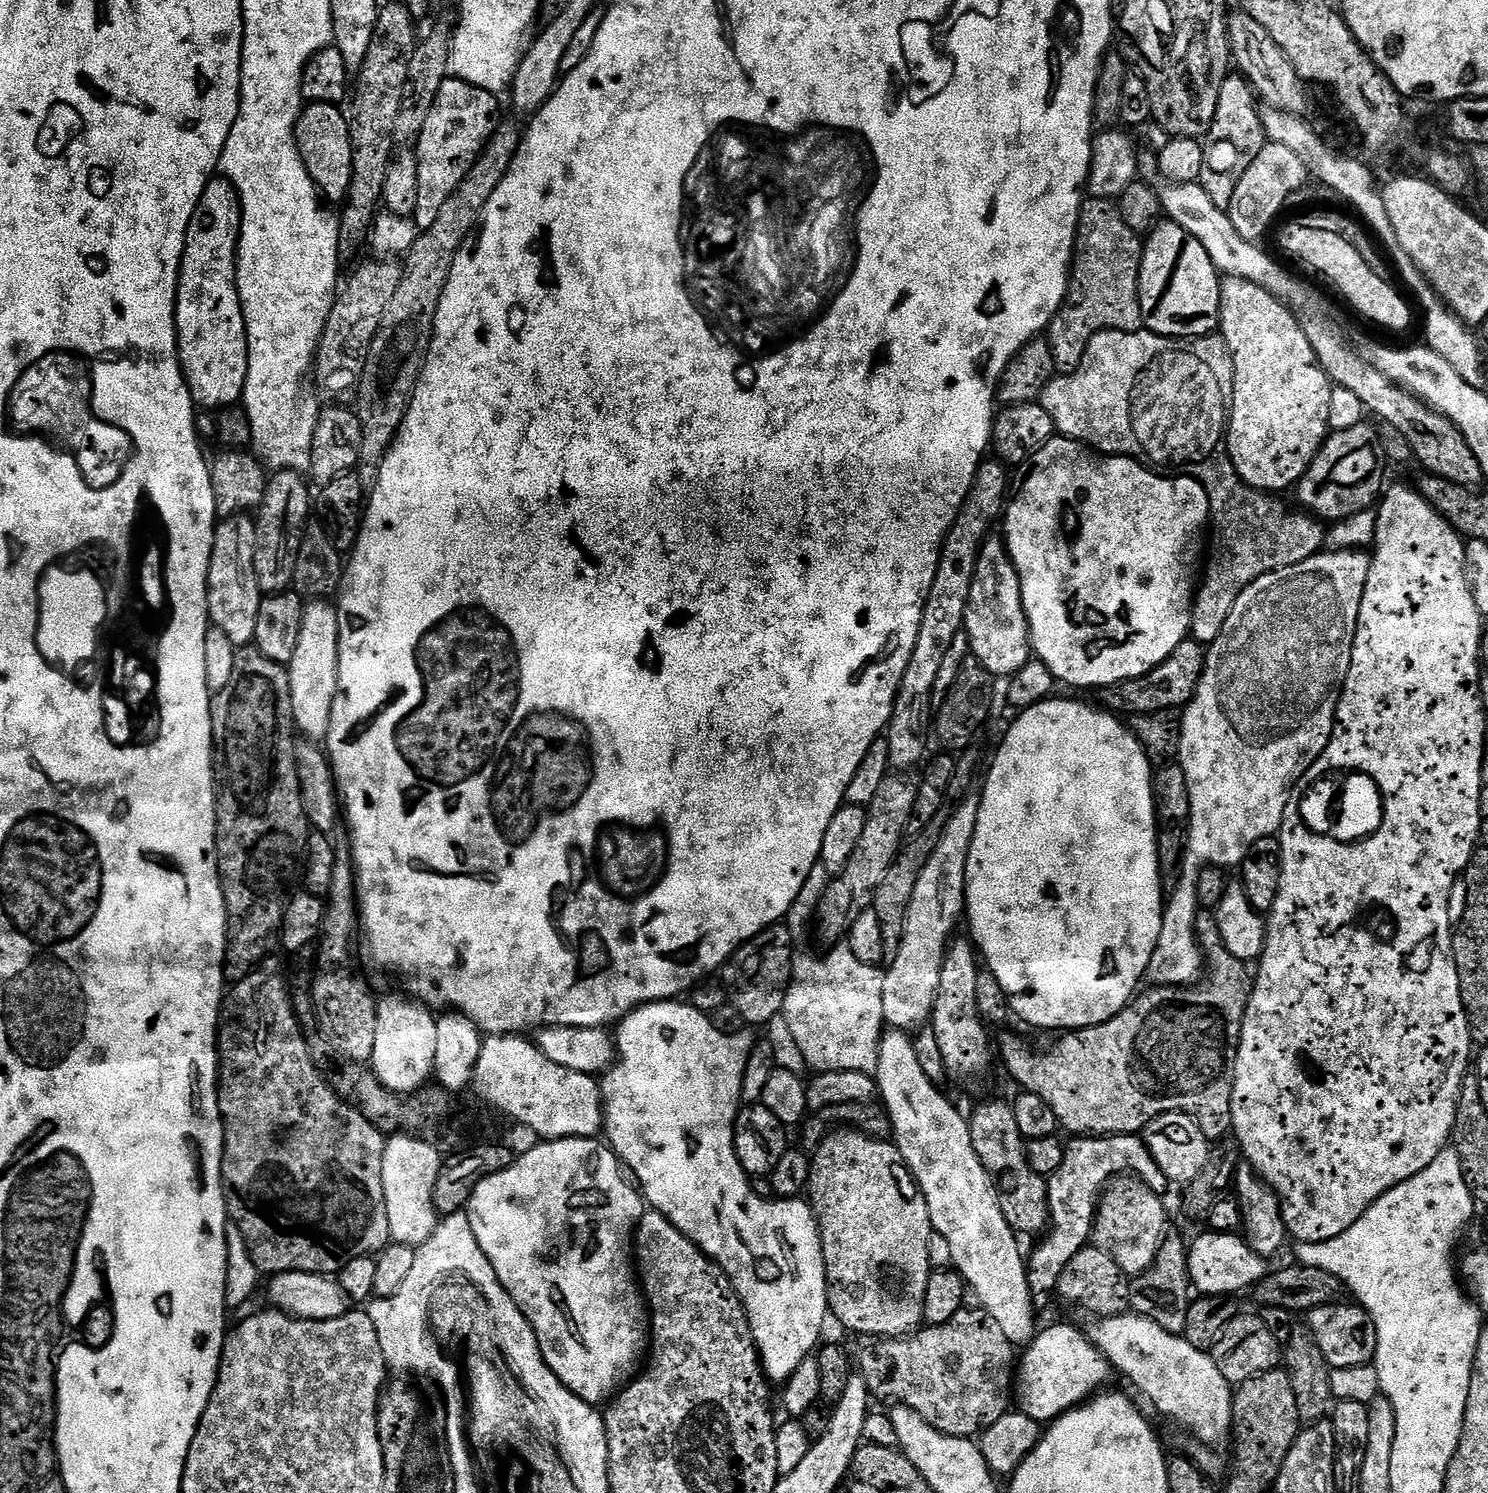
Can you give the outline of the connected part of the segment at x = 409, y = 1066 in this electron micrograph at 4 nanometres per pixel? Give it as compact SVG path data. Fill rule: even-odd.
M411 995L388 996L376 1006L378 1026L374 1030L374 1054L370 1061L372 1073L391 1092L416 1092L433 1079L434 1053L437 1052L437 1017L433 1009Z

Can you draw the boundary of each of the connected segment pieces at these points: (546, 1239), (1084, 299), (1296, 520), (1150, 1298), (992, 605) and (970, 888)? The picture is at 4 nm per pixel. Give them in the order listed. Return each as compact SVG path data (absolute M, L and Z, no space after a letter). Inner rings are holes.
M657 1002L645 1004L643 1008L635 1008L632 1013L615 1025L614 1039L618 1059L607 1072L603 1073L599 1081L600 1094L604 1098L602 1132L605 1137L608 1135L608 1140L612 1143L618 1159L616 1160L615 1154L606 1145L596 1144L600 1142L592 1138L540 1142L537 1148L530 1149L524 1157L521 1155L516 1158L508 1169L478 1182L477 1188L473 1190L472 1197L468 1200L466 1211L470 1230L474 1230L474 1238L478 1238L478 1246L482 1246L482 1254L490 1258L490 1266L494 1266L494 1274L498 1274L498 1282L502 1282L510 1298L514 1298L522 1314L526 1314L526 1318L532 1323L532 1329L538 1338L540 1349L550 1370L558 1374L558 1378L571 1392L578 1394L578 1398L582 1398L590 1405L600 1406L611 1401L641 1371L646 1360L646 1353L650 1348L650 1309L641 1285L638 1283L637 1269L634 1267L634 1237L636 1228L640 1225L640 1219L646 1211L644 1200L639 1196L643 1192L645 1198L652 1203L649 1205L655 1211L661 1212L679 1232L686 1234L686 1238L690 1238L690 1242L697 1244L728 1276L732 1288L744 1303L744 1309L752 1327L752 1337L760 1352L760 1363L764 1365L764 1375L769 1381L788 1380L790 1374L794 1374L794 1370L798 1370L798 1366L802 1366L802 1362L809 1359L821 1343L820 1331L824 1328L824 1315L827 1317L830 1312L828 1279L824 1269L824 1244L820 1241L820 1225L816 1223L816 1215L812 1213L811 1203L804 1198L763 1200L752 1189L753 1181L738 1162L738 1154L734 1150L736 1114L742 1107L740 1092L743 1090L744 1071L751 1050L758 1041L758 1036L752 1032L755 1031L743 1030L732 1035L719 1032L712 1025L711 1015L699 1012L688 1002ZM621 1162L630 1166L634 1174L638 1174L641 1193L637 1189L626 1186L626 1182L620 1180Z
M1090 196L1084 200L1080 208L1067 298L1046 329L1057 373L1067 374L1078 367L1090 338L1094 338L1097 332L1110 328L1134 333L1144 328L1140 302L1142 252L1141 235L1126 225L1119 205L1113 199Z
M1226 464L1222 466L1222 470L1216 470L1212 472L1212 478L1208 485L1204 487L1206 494L1208 495L1208 501L1210 502L1210 510L1212 511L1210 517L1210 551L1206 556L1206 567L1202 572L1202 579L1199 581L1196 595L1194 597L1194 603L1192 605L1192 626L1190 629L1191 639L1198 641L1198 643L1205 646L1212 644L1214 638L1218 638L1218 634L1222 634L1222 626L1226 626L1226 618L1230 618L1230 610L1236 606L1238 598L1242 594L1242 590L1246 590L1246 586L1255 584L1258 578L1262 578L1266 574L1270 574L1274 570L1282 570L1286 566L1294 566L1298 562L1306 562L1306 558L1315 556L1317 552L1321 551L1326 544L1326 528L1321 521L1317 520L1315 516L1303 511L1295 510L1296 512L1288 512L1288 508L1283 504L1283 499L1277 498L1275 495L1267 492L1257 492L1256 489L1246 483L1239 474L1234 470L1232 464Z
M1175 1234L1165 1236L1152 1265L1142 1276L1135 1277L1128 1285L1128 1304L1138 1316L1153 1320L1162 1330L1183 1333L1190 1303L1190 1281L1188 1278L1189 1245Z
M985 539L978 556L978 566L970 590L970 598L964 615L963 631L968 633L968 647L975 663L982 665L993 677L1007 678L1025 664L1032 652L1032 638L1028 635L1028 619L1022 606L1020 579L1008 557L1008 546L1003 539Z
M1049 698L1049 699L1046 699L1046 700L1043 700L1043 701L1042 701L1042 703L1041 703L1041 704L1039 704L1039 705L1038 705L1038 706L1030 706L1030 707L1029 707L1029 708L1025 708L1025 709L1023 709L1023 711L1021 711L1021 712L1020 712L1020 713L1019 713L1019 715L1017 715L1017 716L1020 716L1020 717L1018 717L1018 718L1017 718L1017 720L1016 720L1016 721L1014 721L1014 722L1013 722L1013 724L1012 724L1012 725L1010 725L1010 726L1009 726L1009 728L1008 728L1008 733L1006 733L1006 734L1005 734L1005 736L1004 736L1004 741L1002 741L1002 742L1001 742L1001 744L1000 744L1000 749L998 749L998 750L997 750L997 752L996 752L996 757L994 757L994 758L993 758L993 760L992 760L992 765L990 765L990 766L989 766L989 768L988 768L988 777L986 777L986 778L985 778L985 780L984 780L984 792L983 792L983 791L981 791L981 792L980 792L980 793L979 793L979 797L980 797L980 809L979 809L979 810L978 810L978 826L974 826L974 842L970 842L970 854L969 854L969 855L968 855L968 857L967 857L967 858L966 858L966 882L965 882L965 883L964 883L964 906L965 906L965 909L966 909L966 924L967 924L967 920L968 920L968 928L969 928L969 930L970 930L970 931L972 931L972 933L970 933L970 939L971 939L971 941L972 941L972 943L973 943L973 945L975 945L975 947L976 947L976 948L977 948L977 949L978 949L978 952L979 952L979 955L980 955L980 956L981 956L981 957L982 957L982 960L983 960L983 963L984 963L984 964L985 964L985 965L986 965L986 968L987 968L987 971L990 971L990 972L992 972L992 973L993 973L993 974L994 974L994 978L998 978L998 982L999 982L999 983L1000 983L1000 984L1001 984L1001 985L1002 985L1002 990L1006 990L1006 994L1007 994L1007 995L1008 995L1008 1006L1009 1006L1009 1009L1011 1009L1011 1011L1012 1011L1012 1012L1013 1012L1013 1013L1015 1013L1015 1015L1016 1015L1016 1012L1017 1012L1017 1014L1018 1014L1018 1015L1020 1015L1020 1016L1021 1016L1021 1018L1022 1018L1022 1019L1024 1019L1024 1020L1025 1020L1025 1022L1026 1022L1026 1023L1028 1023L1028 1024L1033 1024L1033 1026L1034 1026L1034 1027L1036 1027L1036 1028L1064 1028L1064 1029L1060 1029L1060 1030L1075 1030L1075 1029L1077 1029L1077 1028L1089 1028L1089 1027L1090 1027L1090 1026L1094 1026L1094 1025L1095 1025L1095 1024L1104 1024L1104 1023L1105 1023L1105 1022L1106 1022L1106 1021L1108 1021L1108 1020L1109 1020L1109 1019L1110 1019L1110 1018L1114 1018L1114 1017L1115 1017L1115 1016L1117 1016L1117 1015L1118 1015L1118 1014L1119 1014L1119 1012L1121 1012L1121 1011L1122 1011L1122 1009L1123 1009L1123 1008L1126 1008L1126 1007L1128 1007L1128 1005L1129 1005L1129 1003L1130 1003L1130 1001L1131 1001L1131 1000L1132 1000L1132 999L1133 999L1133 997L1135 997L1135 996L1136 996L1136 995L1137 995L1137 992L1138 992L1138 989L1136 989L1136 987L1138 987L1138 986L1139 986L1139 984L1140 984L1140 980L1141 980L1141 984L1142 984L1142 981L1143 981L1143 980L1144 980L1144 979L1145 979L1145 977L1147 977L1147 974L1148 974L1148 967L1149 967L1149 966L1150 966L1150 958L1151 958L1151 957L1152 957L1152 955L1153 955L1153 954L1154 954L1154 950L1155 950L1155 949L1156 949L1156 947L1157 947L1157 946L1158 946L1158 934L1162 934L1162 918L1163 918L1163 917L1164 917L1164 905L1165 905L1165 903L1166 903L1166 893L1165 893L1165 891L1164 891L1164 889L1163 889L1163 888L1161 888L1161 886L1160 886L1160 867L1159 867L1159 866L1158 866L1158 850L1157 850L1157 849L1156 849L1156 800L1155 800L1155 799L1154 799L1154 797L1153 797L1153 796L1152 796L1152 777L1153 777L1153 775L1154 775L1154 765L1153 765L1153 763L1152 763L1152 761L1151 761L1151 760L1149 760L1149 758L1148 758L1148 755L1147 755L1147 754L1146 754L1146 753L1145 753L1145 752L1144 752L1144 747L1142 747L1142 745L1141 745L1141 744L1140 744L1140 743L1139 743L1139 742L1138 742L1138 738L1137 738L1137 737L1136 737L1136 734L1135 734L1135 732L1133 732L1133 731L1132 731L1132 729L1131 729L1131 727L1129 727L1129 725L1128 725L1128 724L1127 724L1127 723L1125 723L1125 721L1124 721L1124 724L1123 724L1123 722L1122 722L1122 721L1120 721L1120 720L1123 720L1123 719L1121 719L1121 717L1120 717L1120 716L1119 716L1119 715L1116 715L1116 714L1113 714L1113 713L1111 713L1111 712L1109 712L1109 711L1107 711L1107 710L1105 710L1105 709L1104 709L1104 708L1103 708L1103 707L1100 707L1100 706L1095 706L1095 707L1096 707L1096 708L1091 708L1091 706L1090 706L1090 705L1088 705L1088 704L1079 704L1079 702L1078 702L1078 701L1076 701L1076 700L1056 700L1056 699L1057 699L1057 698Z

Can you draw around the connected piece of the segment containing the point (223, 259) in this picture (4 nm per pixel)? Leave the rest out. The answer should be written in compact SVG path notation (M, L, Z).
M213 178L209 180L198 206L194 210L194 218L190 218L190 226L186 230L186 242L184 253L180 259L180 283L176 286L176 349L180 351L180 368L184 372L184 380L192 395L193 405L197 409L212 408L211 410L223 410L241 403L246 386L246 374L248 373L248 335L244 329L244 315L240 305L240 295L236 289L236 247L240 244L240 199L236 193L236 187L229 180Z

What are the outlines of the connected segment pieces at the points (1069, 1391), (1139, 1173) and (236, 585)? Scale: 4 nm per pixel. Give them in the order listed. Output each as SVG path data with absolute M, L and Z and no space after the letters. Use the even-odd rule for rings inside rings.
M1072 1324L1041 1327L1023 1352L1014 1372L1014 1404L1019 1412L1038 1422L1054 1421L1080 1407L1093 1399L1105 1387L1103 1384L1114 1376L1108 1359Z
M1139 1135L1071 1137L1065 1143L1061 1166L1047 1177L1050 1227L1043 1235L1044 1240L1032 1254L1029 1253L1026 1262L1032 1303L1038 1310L1044 1310L1049 1304L1050 1294L1054 1294L1059 1287L1062 1271L1069 1262L1089 1245L1096 1220L1096 1207L1103 1190L1113 1178L1126 1173L1136 1176L1161 1196L1167 1195L1168 1188L1172 1186Z
M251 515L223 517L216 525L214 550L208 571L208 619L230 642L237 646L248 646L254 641L254 626L260 613L262 593L254 574L254 550L256 549L256 521Z

